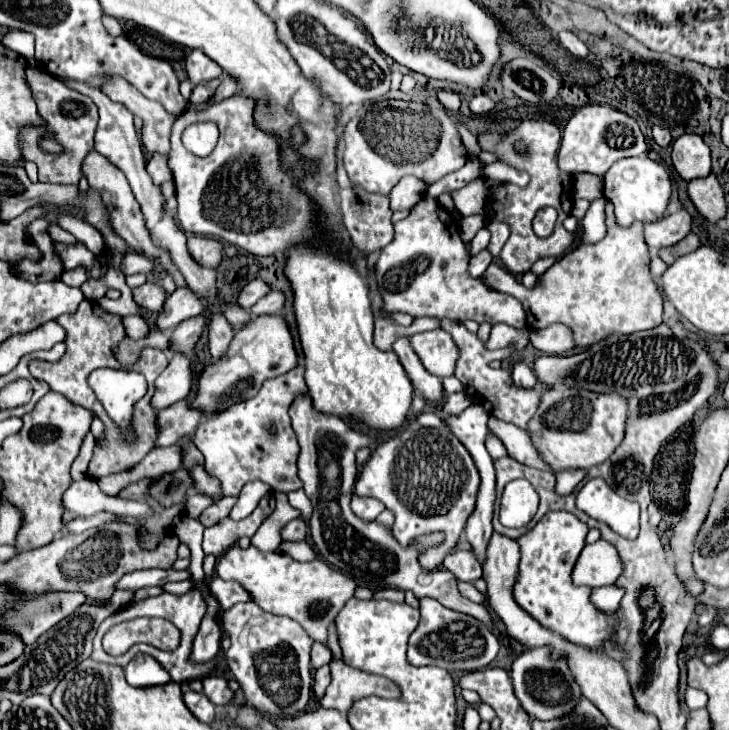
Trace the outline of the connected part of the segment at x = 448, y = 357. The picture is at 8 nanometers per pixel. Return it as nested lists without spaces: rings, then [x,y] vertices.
[[[437,328],[431,332],[415,334],[411,336],[411,346],[429,374],[435,374],[439,378],[447,378],[455,374],[459,348],[449,332]]]

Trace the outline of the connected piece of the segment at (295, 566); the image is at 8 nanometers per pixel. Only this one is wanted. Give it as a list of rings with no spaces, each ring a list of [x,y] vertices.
[[[239,546],[229,548],[229,552],[219,558],[215,570],[219,578],[237,580],[239,584],[243,584],[249,590],[253,602],[265,612],[275,616],[287,616],[299,622],[315,642],[321,642],[325,646],[329,624],[357,590],[357,584],[349,576],[329,568],[329,564],[325,564],[323,560],[295,562],[287,554],[261,552],[253,546],[249,546],[247,550],[241,550]]]

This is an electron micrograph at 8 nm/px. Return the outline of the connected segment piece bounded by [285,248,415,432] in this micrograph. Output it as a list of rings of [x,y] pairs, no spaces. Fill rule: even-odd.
[[[293,248],[287,262],[285,262],[285,274],[287,274],[287,278],[289,278],[291,286],[293,286],[293,292],[295,292],[295,316],[297,316],[299,338],[301,338],[301,346],[303,346],[303,354],[305,354],[305,384],[309,388],[313,408],[317,412],[323,412],[323,414],[339,416],[341,420],[355,420],[355,422],[367,426],[373,432],[389,432],[389,430],[397,430],[399,426],[403,426],[407,416],[409,416],[415,390],[411,388],[411,380],[407,380],[407,372],[399,364],[399,358],[395,356],[395,352],[393,350],[383,352],[373,344],[373,310],[371,310],[371,300],[369,300],[369,288],[367,288],[365,280],[359,276],[357,268],[353,264],[349,264],[349,262],[337,260],[329,252],[315,252],[311,248]]]

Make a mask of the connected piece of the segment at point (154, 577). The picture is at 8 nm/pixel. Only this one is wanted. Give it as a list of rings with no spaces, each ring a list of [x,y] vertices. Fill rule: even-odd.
[[[137,570],[131,572],[129,576],[123,576],[123,580],[119,580],[117,588],[129,588],[129,590],[139,590],[143,586],[163,586],[167,582],[179,582],[179,580],[189,580],[191,574],[189,570]]]

